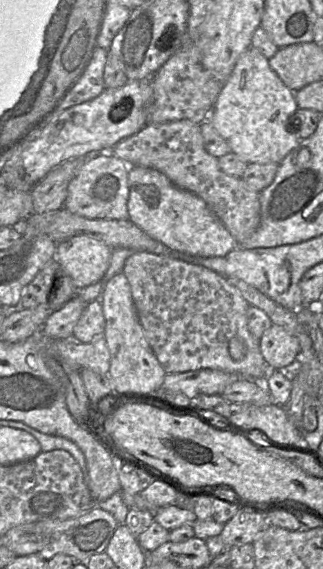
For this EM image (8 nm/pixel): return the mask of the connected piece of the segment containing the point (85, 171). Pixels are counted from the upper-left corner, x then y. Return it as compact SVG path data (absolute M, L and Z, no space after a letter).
M111 152L84 158L84 163L68 186L64 208L89 219L128 220L129 165Z

